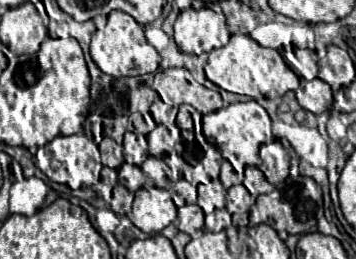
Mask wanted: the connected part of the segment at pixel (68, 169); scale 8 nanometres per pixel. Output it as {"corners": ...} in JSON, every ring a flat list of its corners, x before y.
{"corners":[[59,135,51,143,38,149,35,164,51,181,77,190,79,187,91,187,99,181,101,154,95,141,85,135,69,135,69,137]]}

